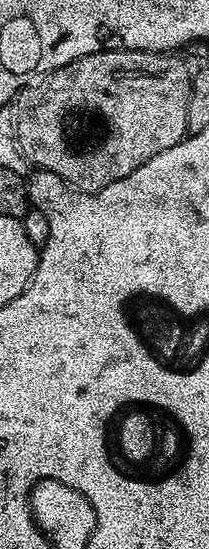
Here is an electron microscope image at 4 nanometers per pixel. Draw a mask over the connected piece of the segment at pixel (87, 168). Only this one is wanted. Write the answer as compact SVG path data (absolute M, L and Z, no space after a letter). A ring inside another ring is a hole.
M101 50L95 54L84 56L80 60L72 60L72 64L64 64L50 74L41 75L40 80L31 81L23 86L16 95L16 117L18 119L18 147L24 152L26 161L39 170L56 172L56 176L69 182L75 190L97 192L116 180L124 180L124 176L136 172L136 168L140 168L144 164L148 164L148 160L152 160L152 156L164 152L164 148L175 146L188 134L186 125L188 124L188 100L192 81L192 70L189 70L178 57L179 55L174 52L157 54L143 50Z

